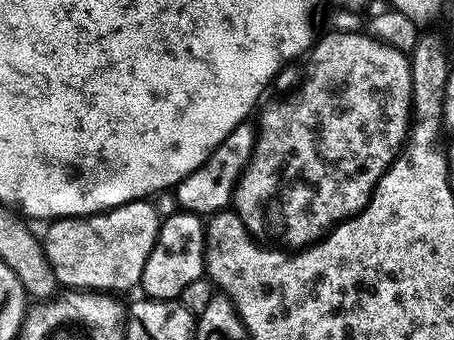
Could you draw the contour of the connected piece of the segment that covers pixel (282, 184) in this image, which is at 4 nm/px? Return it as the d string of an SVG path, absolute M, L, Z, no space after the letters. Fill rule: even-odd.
M332 30L331 32L327 32L328 34L324 34L315 39L314 45L311 47L310 53L307 55L308 58L308 70L306 66L306 75L303 77L301 86L299 89L295 91L291 96L285 97L285 102L272 102L268 107L265 108L264 111L261 109L259 111L260 114L260 122L258 121L258 135L256 139L256 150L252 154L252 158L248 161L248 166L244 170L244 175L240 177L240 182L236 185L236 192L234 195L234 209L237 216L242 220L242 224L245 226L247 230L251 230L253 235L261 236L260 234L265 234L265 239L275 240L277 243L283 244L288 248L303 248L306 246L311 246L314 242L319 242L321 238L324 237L325 234L328 233L329 230L332 229L333 226L339 224L339 222L344 221L346 218L351 218L354 214L359 214L361 210L364 209L365 206L368 205L369 200L372 198L372 193L376 190L376 185L378 184L378 180L381 176L383 176L386 171L392 166L392 161L396 159L397 154L400 153L404 148L404 143L408 137L408 132L410 129L410 119L412 117L412 77L410 76L410 58L407 53L402 51L395 50L392 46L388 46L384 42L380 42L378 39L373 38L370 33L357 32L356 30L352 30L350 32L342 32L338 30ZM372 134L381 134L384 137L384 142L380 142L376 146L377 154L368 154L372 150L372 145L375 144L376 138Z

